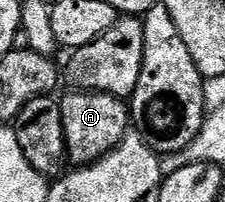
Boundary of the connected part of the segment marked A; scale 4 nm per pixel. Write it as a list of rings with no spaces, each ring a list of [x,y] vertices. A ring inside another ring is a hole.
[[[70,90],[67,93],[67,96],[61,97],[60,100],[63,138],[66,143],[65,159],[74,166],[94,164],[108,155],[125,138],[131,127],[132,121],[127,101],[103,92]]]

